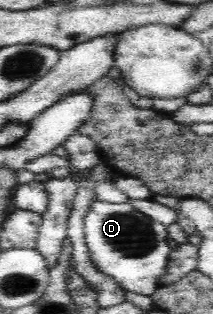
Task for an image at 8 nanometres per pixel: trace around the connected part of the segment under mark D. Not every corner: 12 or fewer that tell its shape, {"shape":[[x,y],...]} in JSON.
{"shape":[[92,201],[87,260],[150,296],[170,245],[127,201]]}

